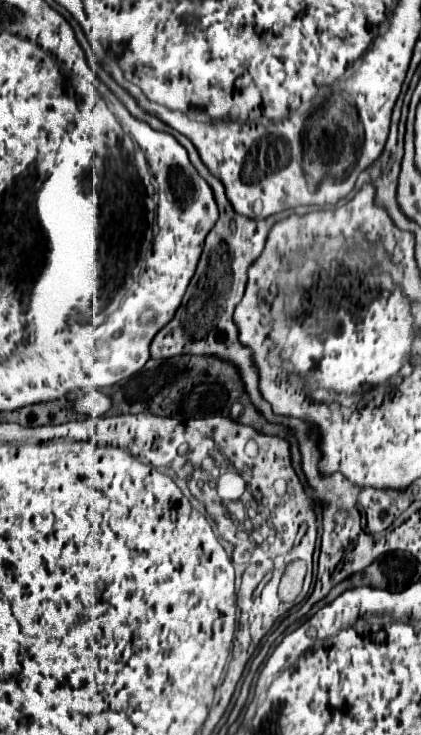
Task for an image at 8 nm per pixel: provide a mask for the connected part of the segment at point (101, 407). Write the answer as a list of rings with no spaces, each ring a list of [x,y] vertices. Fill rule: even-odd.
[[[92,389],[90,393],[86,393],[80,399],[72,401],[70,409],[76,411],[76,413],[90,415],[90,417],[102,417],[104,413],[108,413],[112,409],[112,399],[108,395],[104,395],[102,391]]]

